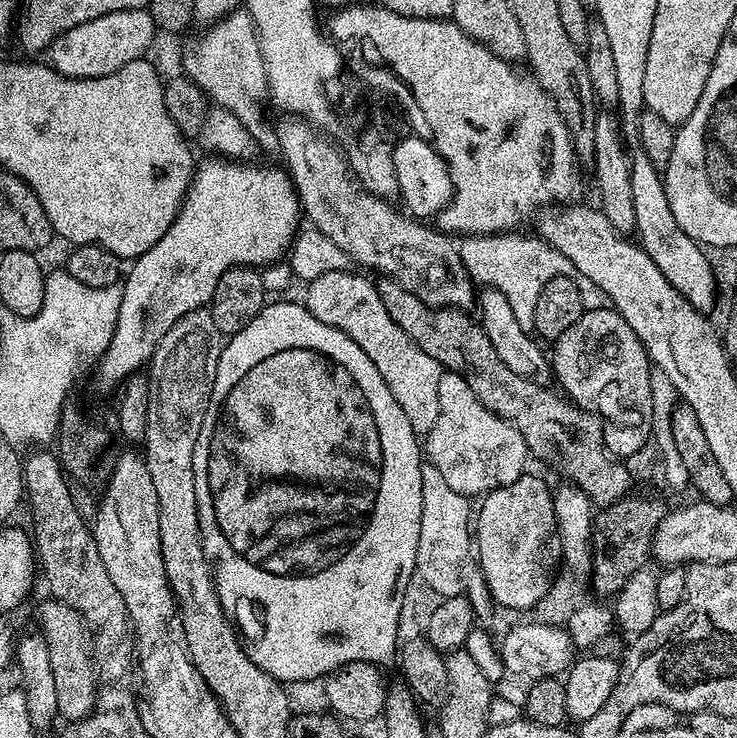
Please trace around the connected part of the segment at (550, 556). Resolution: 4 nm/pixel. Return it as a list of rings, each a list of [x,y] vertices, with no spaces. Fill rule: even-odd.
[[[525,474],[479,501],[474,516],[474,552],[495,603],[532,610],[551,586],[561,559],[552,493],[542,477]]]

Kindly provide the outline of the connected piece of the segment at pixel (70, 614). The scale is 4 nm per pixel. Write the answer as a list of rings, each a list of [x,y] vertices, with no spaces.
[[[45,599],[40,608],[39,631],[44,632],[49,644],[50,666],[57,682],[57,710],[65,721],[85,720],[92,715],[96,705],[96,665],[92,659],[92,645],[84,620],[70,606],[58,600]]]

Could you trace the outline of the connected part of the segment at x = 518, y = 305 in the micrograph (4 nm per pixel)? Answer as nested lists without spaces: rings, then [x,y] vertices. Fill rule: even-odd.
[[[519,231],[499,232],[493,236],[466,236],[459,241],[460,257],[466,266],[468,275],[477,285],[496,288],[506,296],[506,302],[514,310],[514,322],[524,332],[535,333],[534,310],[538,307],[538,294],[542,294],[542,286],[555,276],[570,276],[574,286],[584,299],[585,309],[609,307],[608,295],[602,286],[594,286],[586,274],[576,270],[574,262],[566,258],[558,250],[554,250],[544,240],[535,235],[519,236]]]

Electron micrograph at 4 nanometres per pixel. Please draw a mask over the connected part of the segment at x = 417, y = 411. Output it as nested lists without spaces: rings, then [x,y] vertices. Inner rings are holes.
[[[355,271],[323,274],[306,284],[308,300],[306,307],[318,322],[326,322],[326,326],[334,326],[342,330],[378,366],[378,374],[390,386],[390,394],[402,406],[402,414],[410,421],[410,426],[418,434],[426,434],[438,422],[438,384],[444,377],[445,369],[440,367],[426,350],[422,350],[400,329],[398,322],[386,314],[386,306],[382,306],[382,298],[376,292],[376,285],[364,276],[355,276]]]

